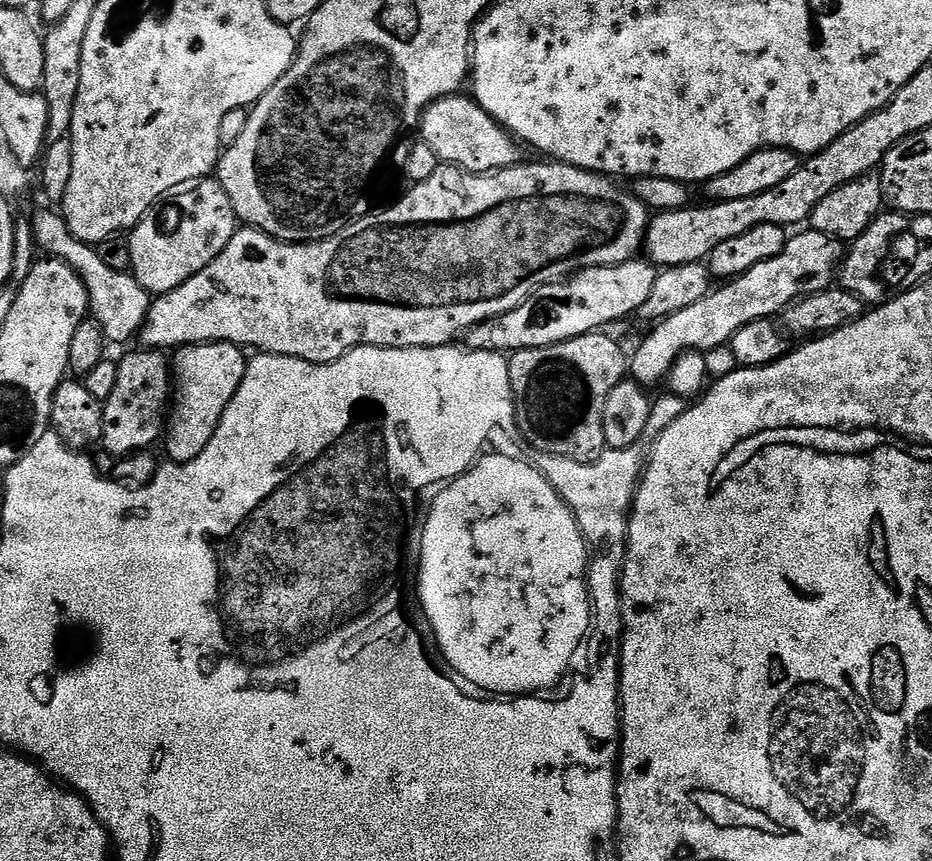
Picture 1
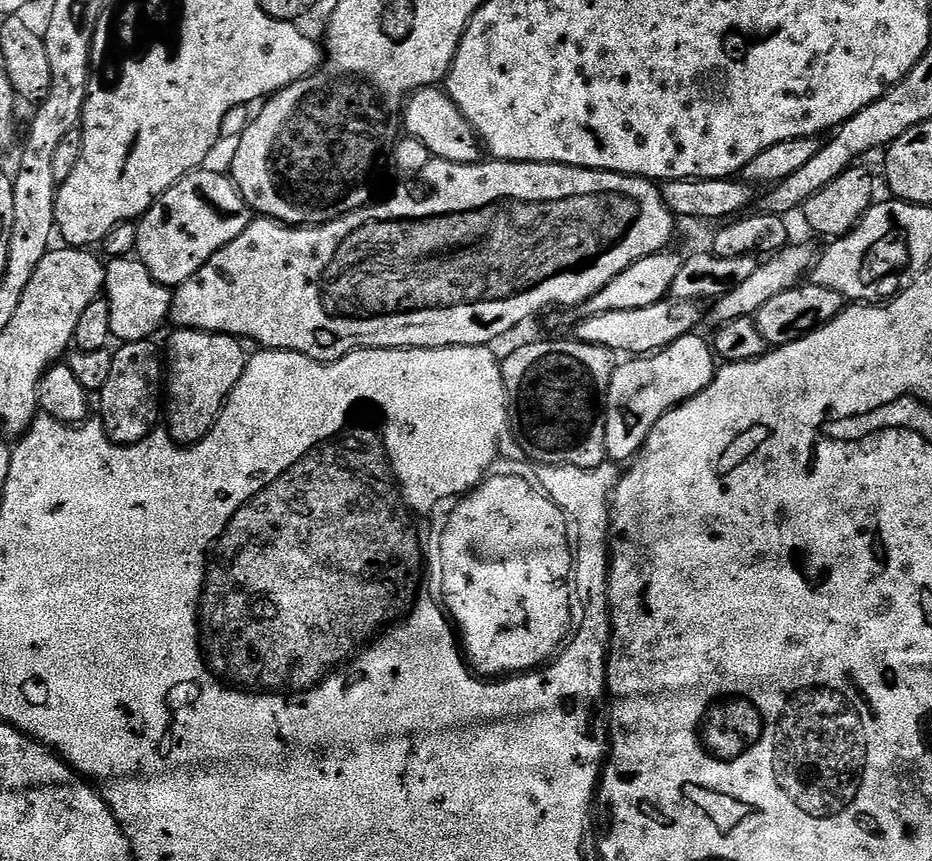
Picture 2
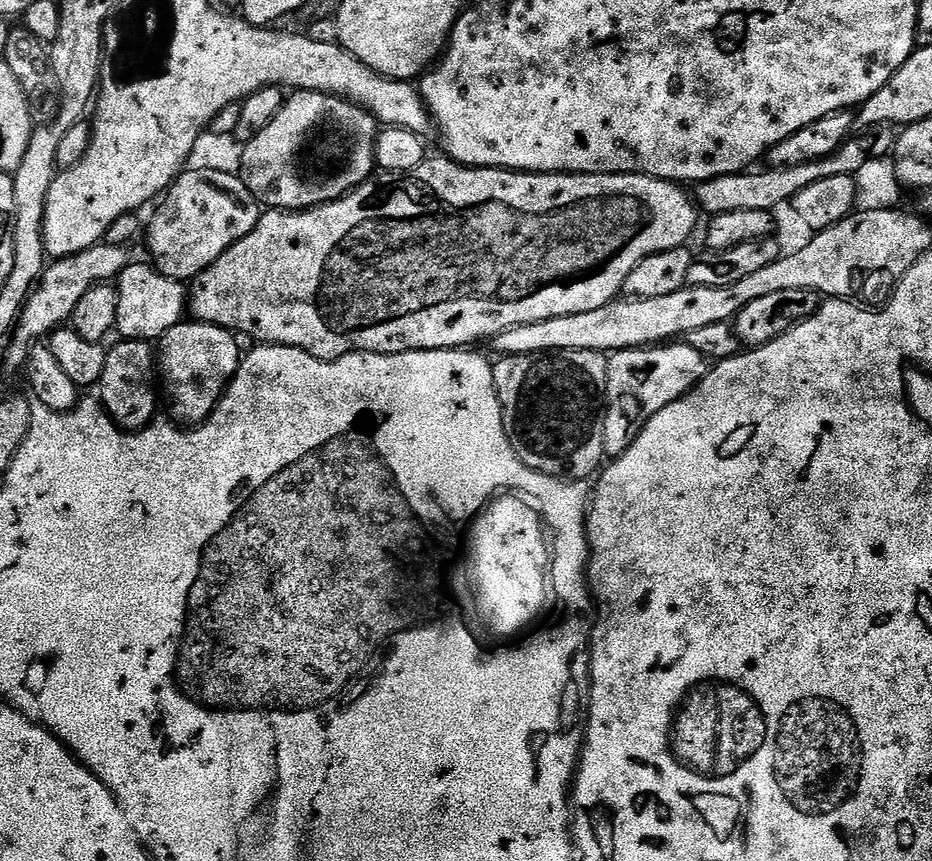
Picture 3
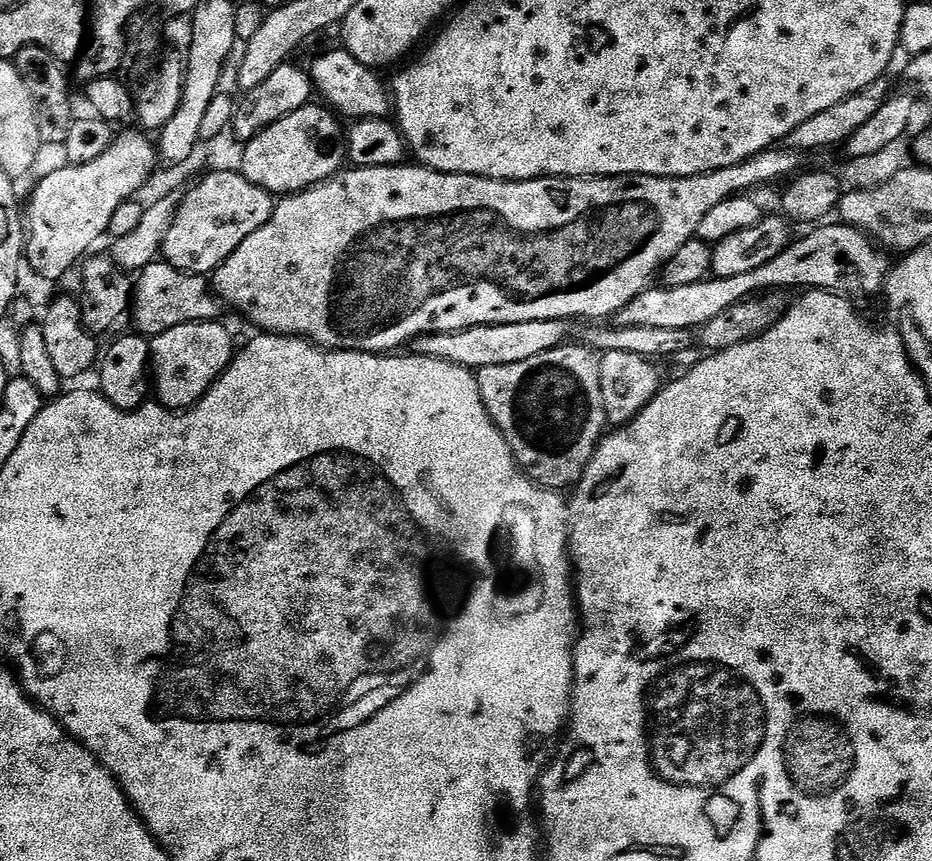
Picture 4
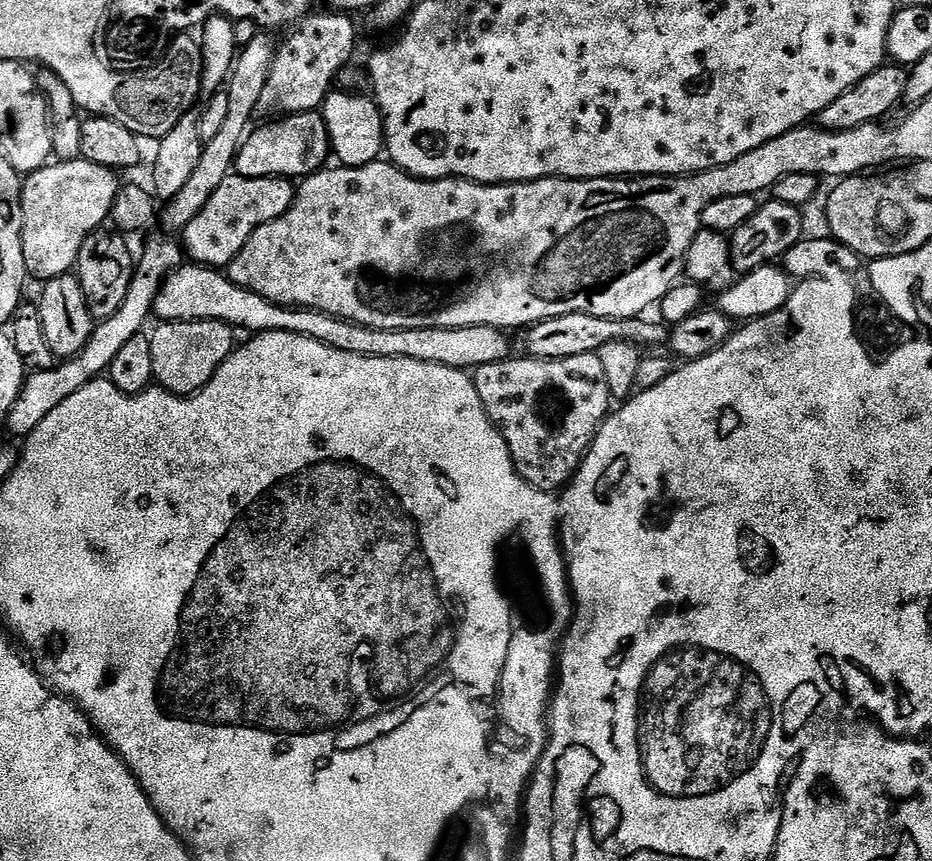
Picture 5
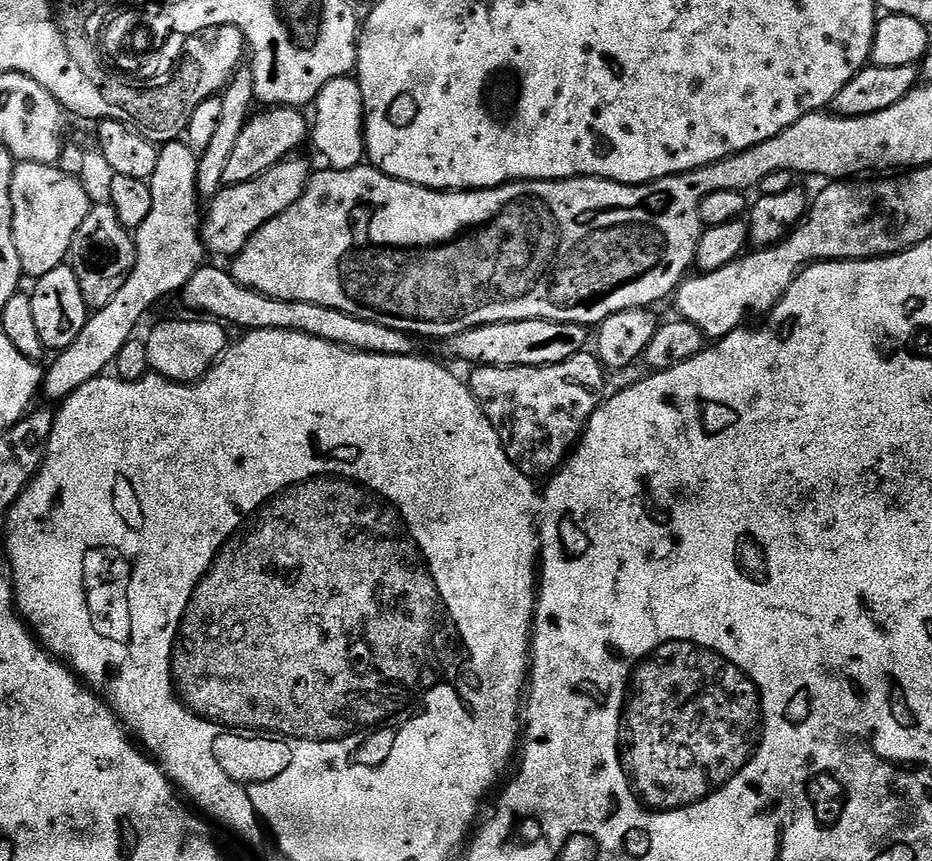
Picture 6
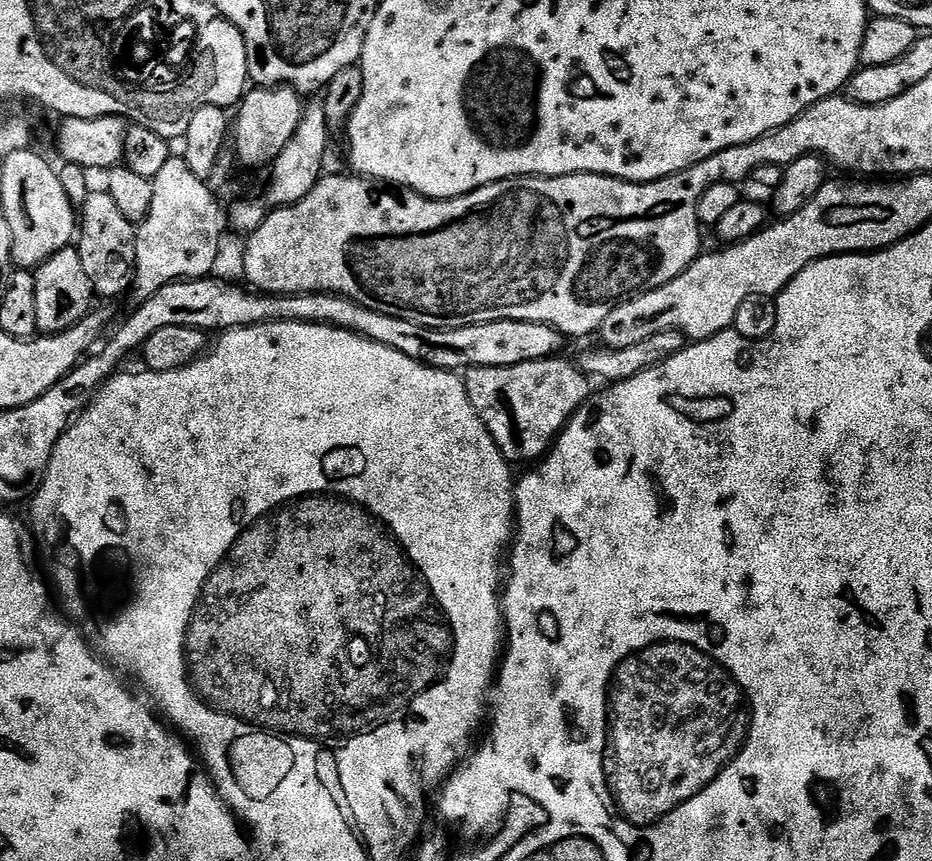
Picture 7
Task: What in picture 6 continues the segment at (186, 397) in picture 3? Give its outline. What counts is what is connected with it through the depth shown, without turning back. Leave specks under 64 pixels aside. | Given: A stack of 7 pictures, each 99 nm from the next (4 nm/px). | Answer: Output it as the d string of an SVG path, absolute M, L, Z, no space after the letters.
M211 318L192 319L196 320L164 320L146 336L148 367L155 375L164 376L176 384L195 384L224 355L230 344L224 333L225 325Z

